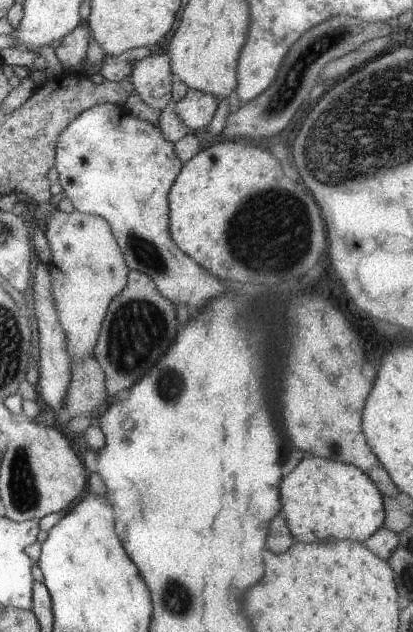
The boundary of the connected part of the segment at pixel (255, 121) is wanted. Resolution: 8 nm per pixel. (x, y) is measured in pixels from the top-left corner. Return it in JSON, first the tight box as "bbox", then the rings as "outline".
{"bbox":[221,16,390,138],"outline":[[[332,16],[330,20],[312,26],[286,52],[278,66],[274,81],[255,98],[241,103],[236,112],[228,113],[221,133],[228,138],[266,138],[280,133],[288,125],[300,104],[309,96],[310,90],[318,84],[320,72],[327,60],[342,57],[360,44],[387,36],[389,32],[390,28],[386,22],[368,23],[344,16]]]}

